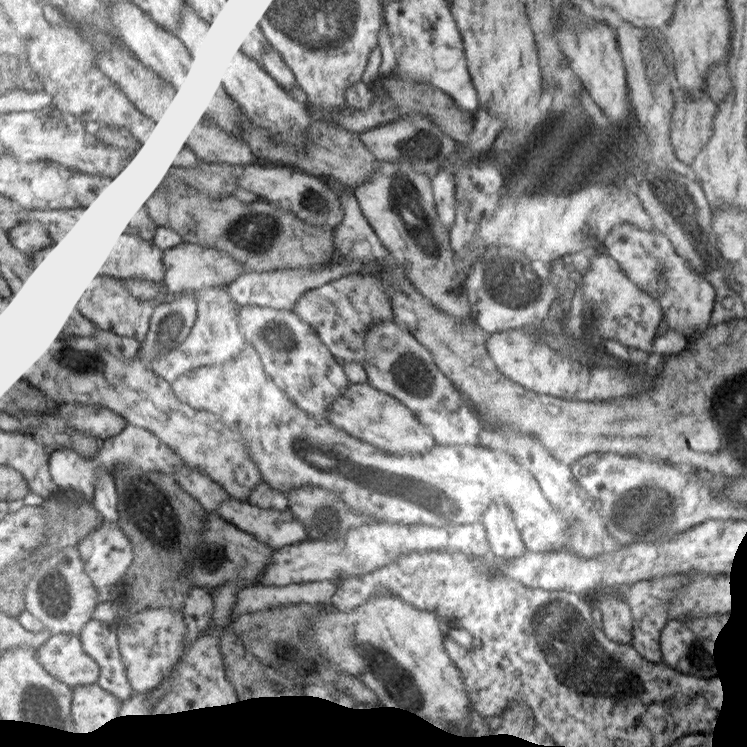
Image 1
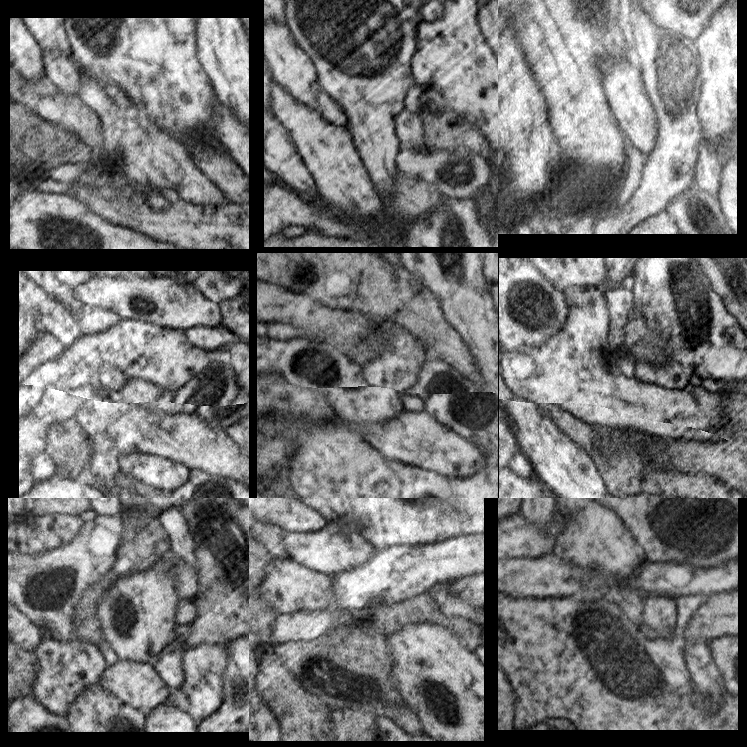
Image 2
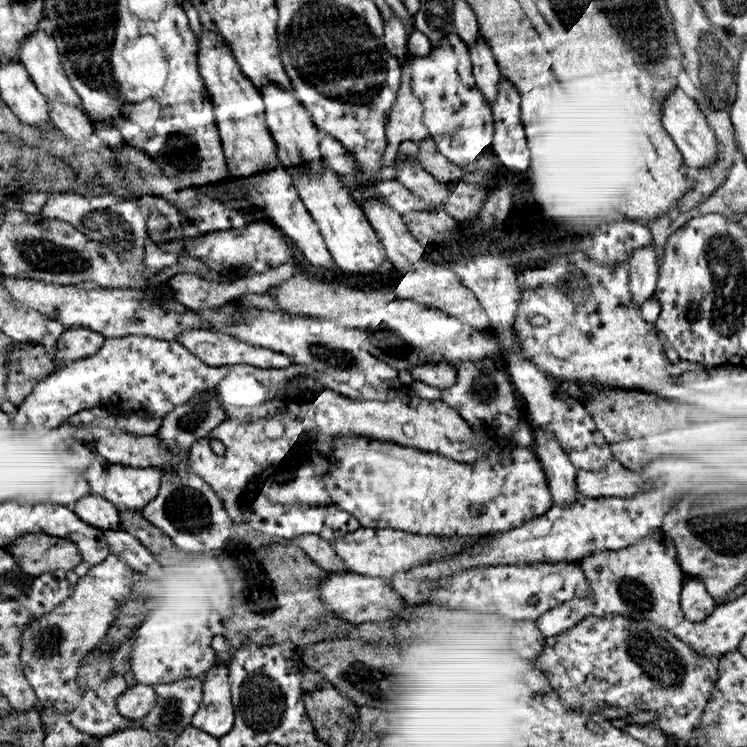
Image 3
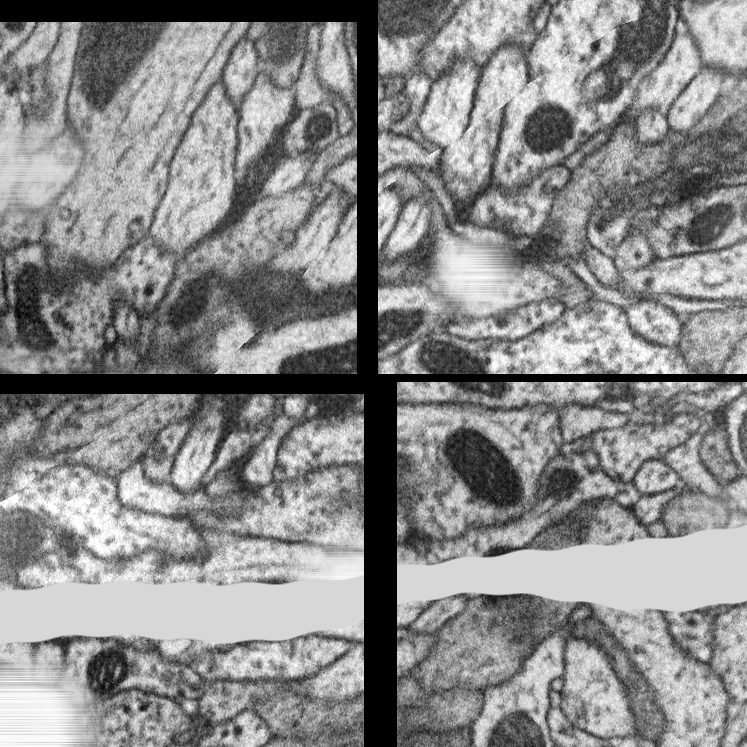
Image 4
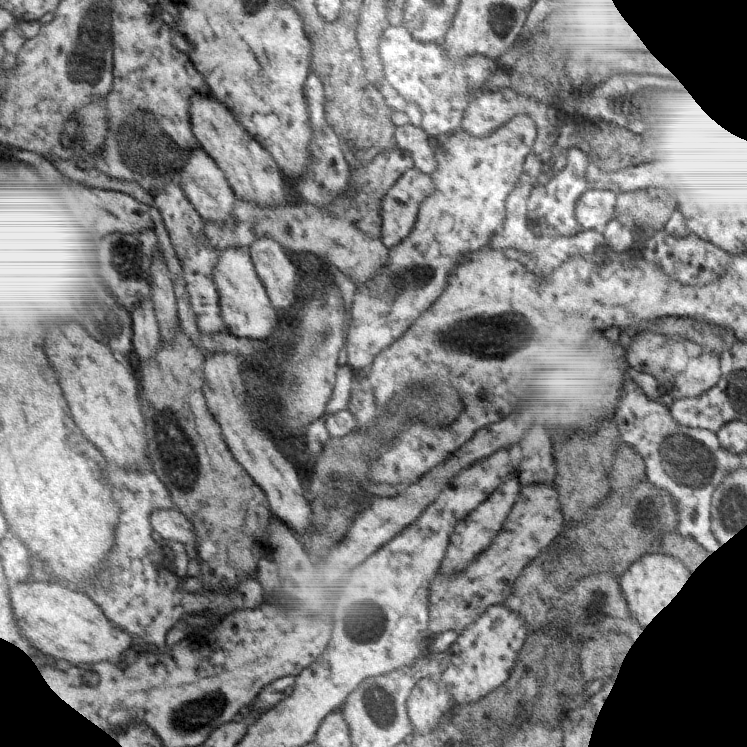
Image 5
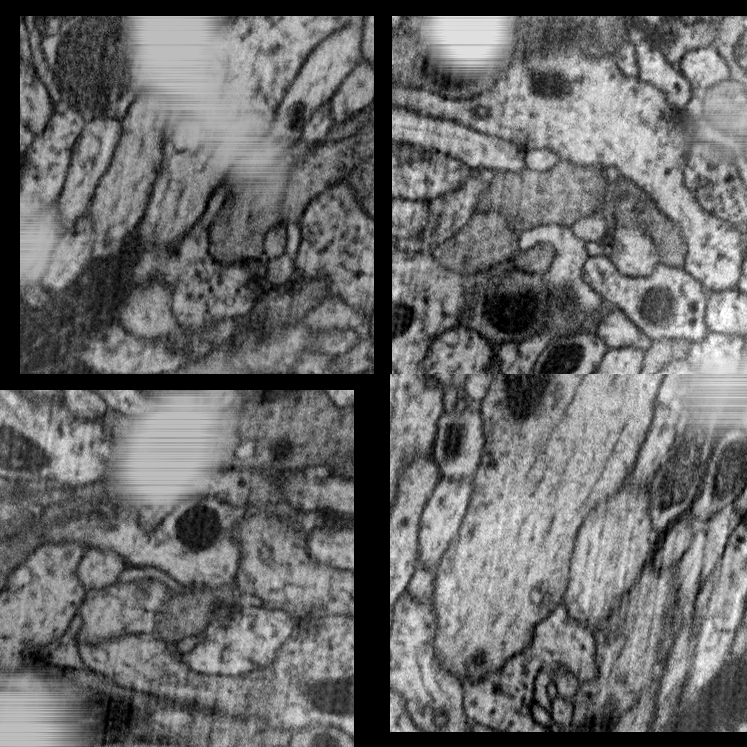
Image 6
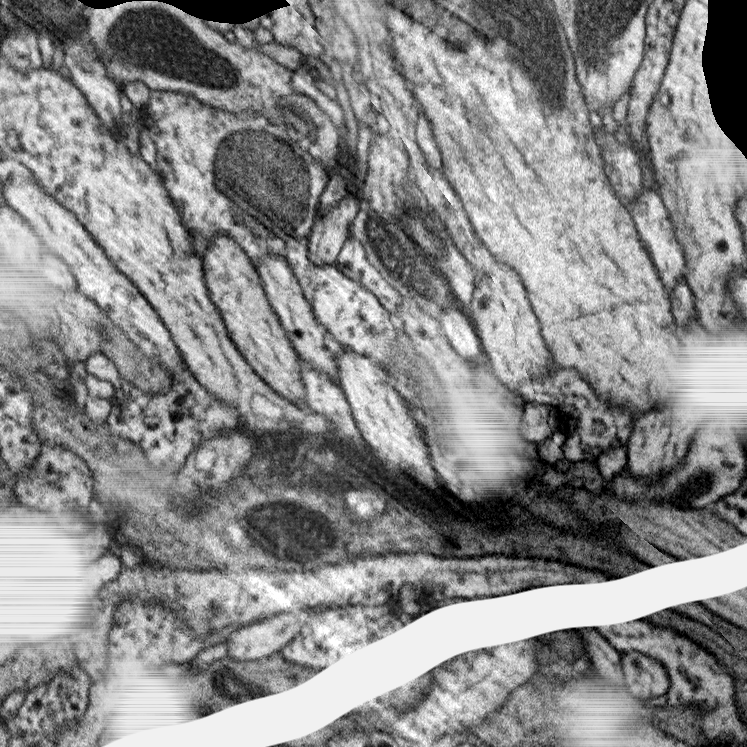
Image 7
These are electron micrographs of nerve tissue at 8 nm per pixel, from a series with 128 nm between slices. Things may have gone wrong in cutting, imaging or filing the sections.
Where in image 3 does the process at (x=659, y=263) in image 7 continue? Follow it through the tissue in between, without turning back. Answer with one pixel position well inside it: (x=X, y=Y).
(x=682, y=117)

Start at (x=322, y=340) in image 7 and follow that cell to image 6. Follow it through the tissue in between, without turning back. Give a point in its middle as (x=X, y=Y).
(x=90, y=157)

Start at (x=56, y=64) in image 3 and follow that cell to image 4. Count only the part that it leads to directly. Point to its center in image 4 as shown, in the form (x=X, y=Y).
(x=682, y=61)

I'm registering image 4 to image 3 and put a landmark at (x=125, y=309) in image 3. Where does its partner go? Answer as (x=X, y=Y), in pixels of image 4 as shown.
(x=599, y=282)

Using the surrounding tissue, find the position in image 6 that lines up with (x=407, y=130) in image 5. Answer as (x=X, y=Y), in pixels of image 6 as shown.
(x=269, y=251)

